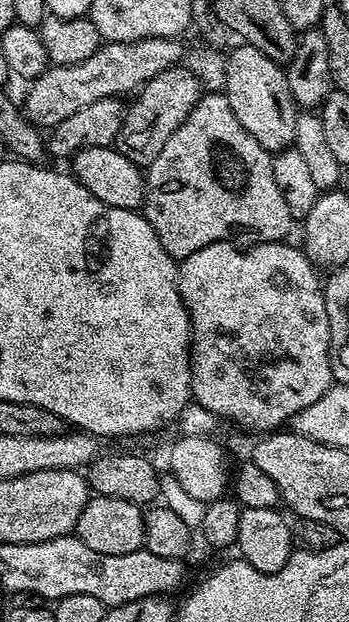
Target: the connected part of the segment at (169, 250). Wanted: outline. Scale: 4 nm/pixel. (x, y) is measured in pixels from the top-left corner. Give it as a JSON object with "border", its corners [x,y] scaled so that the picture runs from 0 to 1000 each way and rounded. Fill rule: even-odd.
{"border":[[[585,150],[573,156],[519,206],[473,225],[473,238],[450,244],[450,257],[438,257],[415,273],[407,349],[427,354],[433,375],[456,381],[479,412],[504,418],[553,412],[553,405],[613,389],[808,389],[840,362],[828,328],[817,328],[817,315],[805,302],[794,302],[794,289],[782,283],[779,249],[748,238],[748,232],[736,232],[702,206],[691,206],[691,193],[668,186],[648,150],[625,150]]]}

